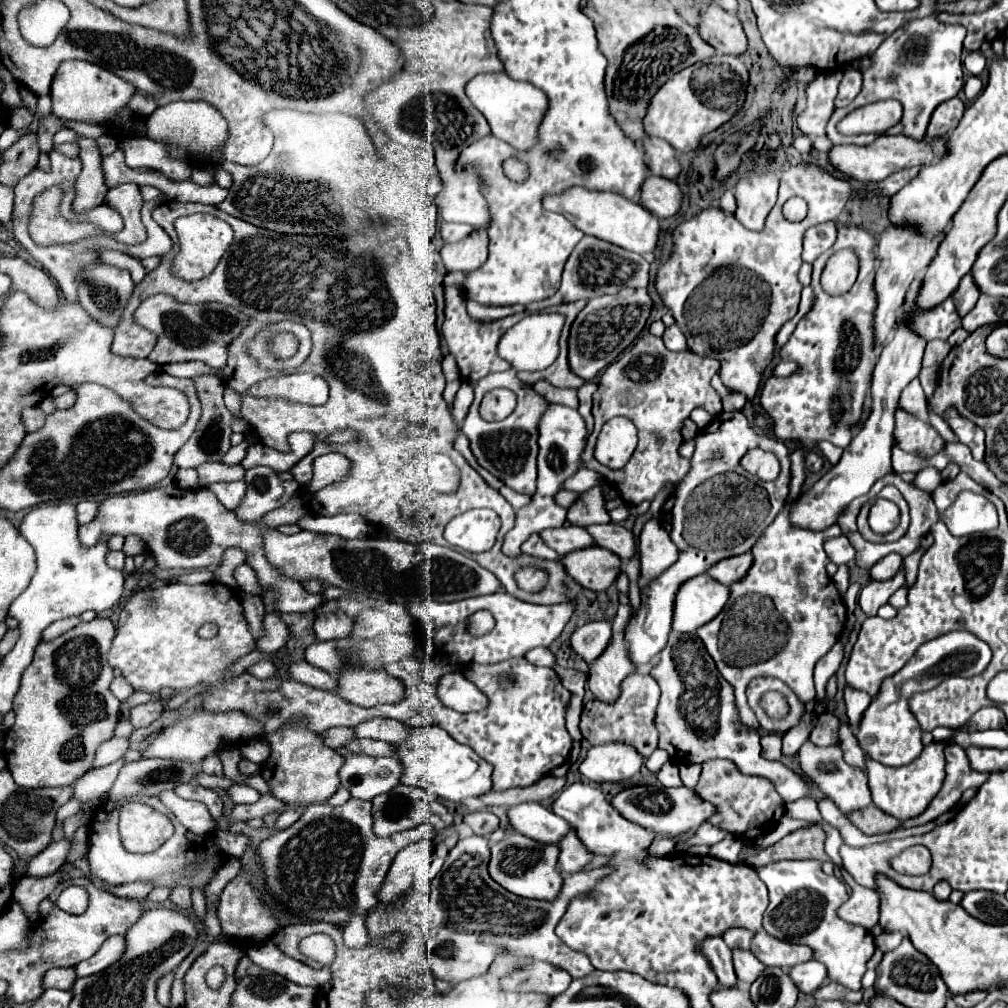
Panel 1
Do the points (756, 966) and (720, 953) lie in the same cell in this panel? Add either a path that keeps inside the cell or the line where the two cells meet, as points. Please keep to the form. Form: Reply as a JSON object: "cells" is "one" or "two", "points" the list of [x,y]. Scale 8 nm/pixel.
{"cells":"two","points":[[731,950],[733,967],[740,984]]}

